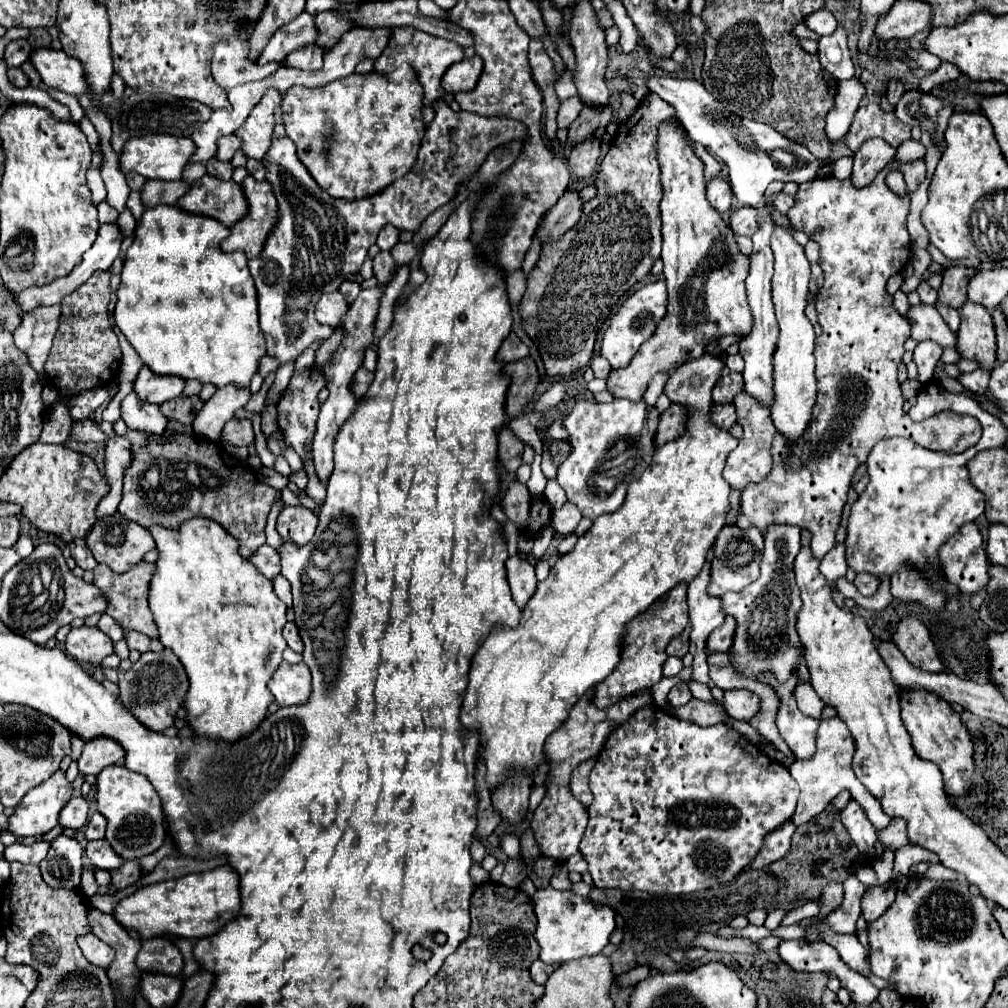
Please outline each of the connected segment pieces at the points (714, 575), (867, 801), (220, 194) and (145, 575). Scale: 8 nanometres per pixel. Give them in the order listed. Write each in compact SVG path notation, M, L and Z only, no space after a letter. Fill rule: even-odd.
M725 526L715 538L715 558L711 562L711 584L707 588L709 596L723 596L727 592L741 592L753 580L759 578L759 564L763 558L763 534L757 528Z
M833 716L827 720L819 720L819 732L817 732L817 752L813 754L813 758L809 760L795 760L789 766L791 776L795 778L795 782L799 784L799 802L797 802L797 810L793 814L793 822L797 826L805 824L807 820L811 820L813 816L817 816L841 790L849 790L851 796L863 806L867 818L871 820L871 824L875 828L885 828L889 824L889 816L883 814L881 804L877 802L877 798L873 798L873 794L869 794L865 790L865 786L861 786L861 782L857 782L857 776L853 774L853 760L855 754L855 742L853 736L849 734L849 728L845 726L845 722L841 722L841 718Z
M209 174L199 178L177 202L185 212L211 216L225 226L233 226L245 218L247 204L249 202L245 202L245 194L237 182L225 182Z
M141 560L137 566L133 566L129 572L117 574L113 572L109 566L105 564L97 564L95 566L95 578L93 584L99 586L107 598L109 598L109 608L107 614L127 632L127 630L137 630L141 634L147 634L149 638L157 638L157 626L153 622L151 610L147 606L147 596L149 596L149 586L151 586L151 578L153 578L153 570L155 564L153 562L145 562Z

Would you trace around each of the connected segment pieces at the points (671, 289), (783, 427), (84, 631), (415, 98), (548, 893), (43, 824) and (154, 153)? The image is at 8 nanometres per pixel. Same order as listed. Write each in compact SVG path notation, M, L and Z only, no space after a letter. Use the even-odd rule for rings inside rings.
M665 122L659 128L659 162L661 162L661 216L663 216L663 274L667 280L669 304L657 332L645 342L629 366L613 370L607 390L615 398L641 400L649 380L657 372L671 372L679 364L699 358L705 346L721 336L747 336L753 316L745 296L745 278L749 274L749 258L741 254L733 230L709 206L705 198L703 162L685 142L681 128Z
M773 204L765 206L767 216L773 220L775 230L771 238L771 250L775 254L775 276L773 276L773 304L777 312L777 322L779 322L779 342L777 350L773 356L773 378L775 378L775 404L771 410L773 424L779 432L783 432L789 440L797 440L803 430L807 428L811 420L811 410L817 394L815 386L815 358L813 358L813 346L815 346L815 332L811 322L805 316L805 306L807 306L807 284L809 284L809 260L805 256L805 250L801 244L795 242L791 226L781 226L775 222L775 208Z
M81 626L81 628L71 628L65 640L65 650L75 660L93 664L113 654L113 642L97 626Z
M409 62L401 64L397 70L393 70L393 74L355 72L319 88L293 86L283 94L281 110L287 136L297 144L299 160L307 166L313 180L333 198L357 200L371 196L393 184L397 178L405 176L417 160L417 152L425 134L423 90Z
M555 888L537 890L533 896L533 906L537 914L535 938L541 946L541 960L545 964L561 964L583 956L595 956L609 944L609 934L615 930L615 912L605 904L595 904L577 894L561 892Z
M57 770L47 782L27 792L23 802L9 818L9 832L19 838L47 834L59 824L59 812L69 802L73 792L63 770Z
M149 134L141 138L131 138L125 144L121 154L121 172L137 172L145 178L159 178L159 180L181 180L181 170L193 158L193 142L191 138L177 138L169 134Z

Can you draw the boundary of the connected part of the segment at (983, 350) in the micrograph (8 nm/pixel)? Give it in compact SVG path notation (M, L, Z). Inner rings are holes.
M965 302L959 312L961 326L957 332L957 352L963 358L979 360L983 368L993 370L997 362L997 338L989 310L975 302Z

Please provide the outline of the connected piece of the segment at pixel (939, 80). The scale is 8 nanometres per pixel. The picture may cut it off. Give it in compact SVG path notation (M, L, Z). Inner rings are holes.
M942 62L935 72L927 74L927 76L921 80L921 88L923 88L923 92L931 92L935 86L939 86L939 84L943 84L943 82L957 80L959 76L961 76L961 72L957 70L955 64Z

